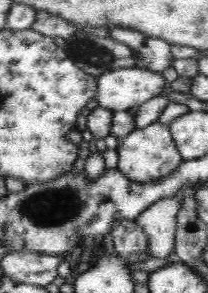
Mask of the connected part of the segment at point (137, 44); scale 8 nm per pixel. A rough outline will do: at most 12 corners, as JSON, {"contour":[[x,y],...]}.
{"contour":[[116,27],[110,38],[134,50],[136,67],[172,67],[171,45],[144,32]]}

